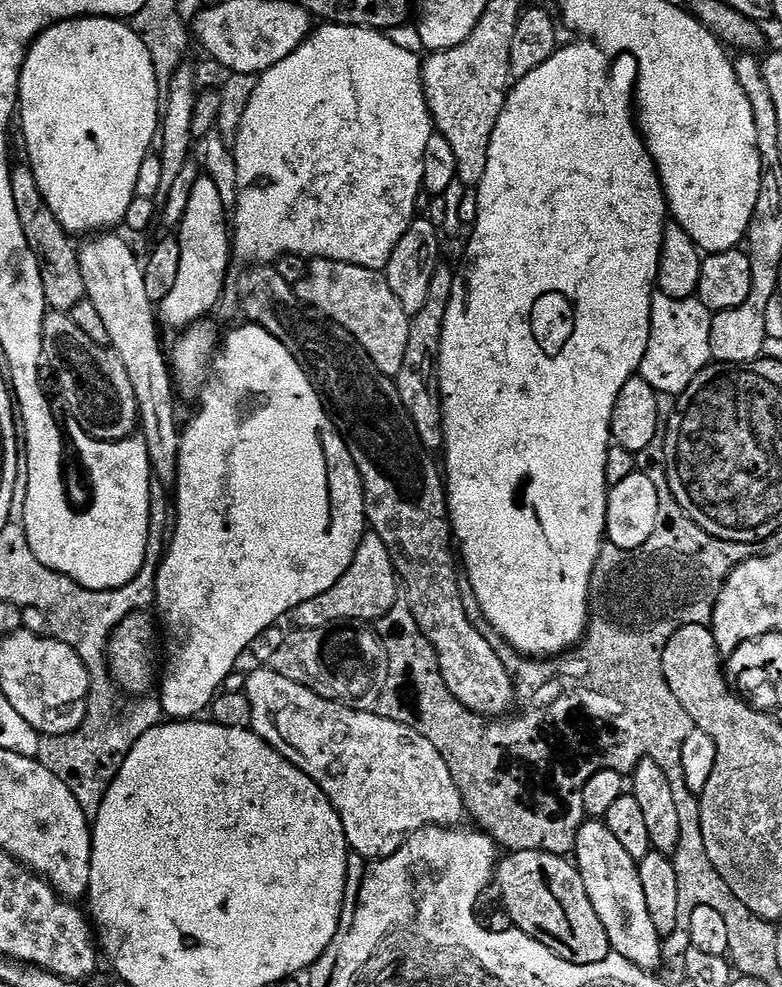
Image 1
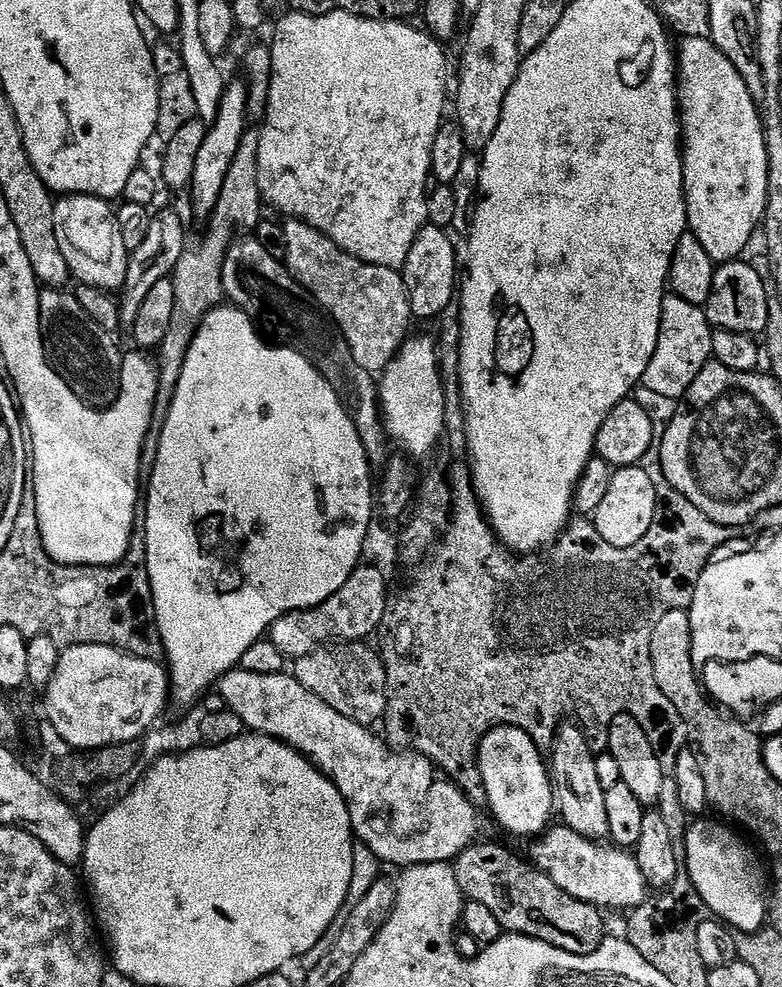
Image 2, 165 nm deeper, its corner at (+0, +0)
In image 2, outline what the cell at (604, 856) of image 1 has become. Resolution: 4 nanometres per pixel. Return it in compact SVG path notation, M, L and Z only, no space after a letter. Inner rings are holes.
M575 723L572 724L566 725L557 734L556 745L552 748L552 756L550 752L550 775L554 785L554 804L558 809L559 819L560 816L564 819L561 820L563 827L582 834L588 840L604 842L609 839L610 821L606 814L607 794L598 780L598 769L595 765L597 757L594 755L593 745L590 743L589 737L584 737L586 735L585 729Z

